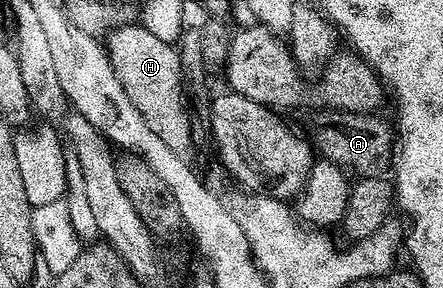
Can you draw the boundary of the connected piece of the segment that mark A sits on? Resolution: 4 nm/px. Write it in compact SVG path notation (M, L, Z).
M321 110L311 122L314 151L326 161L340 166L358 179L392 177L392 152L395 147L395 130L377 117L377 114Z

